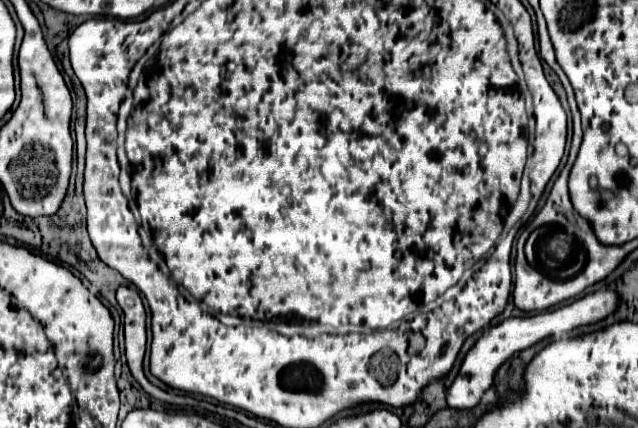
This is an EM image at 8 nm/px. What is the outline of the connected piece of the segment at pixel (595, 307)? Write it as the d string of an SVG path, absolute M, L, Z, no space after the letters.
M609 288L603 291L595 291L591 295L585 295L565 307L559 307L555 311L545 311L545 313L537 313L531 317L509 317L497 325L491 325L483 331L483 335L477 339L477 343L467 351L461 369L455 377L455 381L451 383L451 387L447 389L447 405L455 407L455 409L471 409L479 403L481 395L489 389L489 385L493 383L493 375L495 371L501 367L501 363L505 363L515 351L527 349L533 343L549 337L549 335L567 335L577 327L583 325L591 325L597 323L601 319L605 319L607 315L611 315L615 311L619 297L617 293L609 291Z

